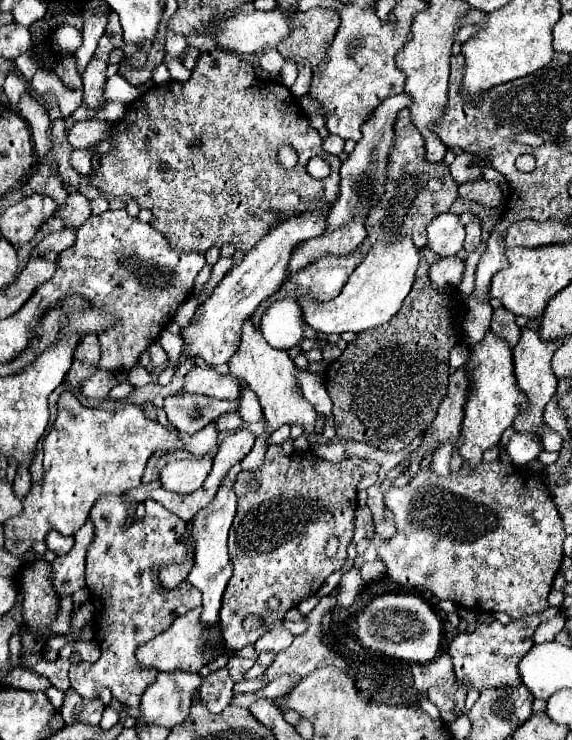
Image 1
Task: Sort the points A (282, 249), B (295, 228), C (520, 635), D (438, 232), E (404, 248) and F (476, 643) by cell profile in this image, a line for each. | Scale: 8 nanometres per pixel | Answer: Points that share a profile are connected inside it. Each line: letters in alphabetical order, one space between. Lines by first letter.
A B
C F
D
E

